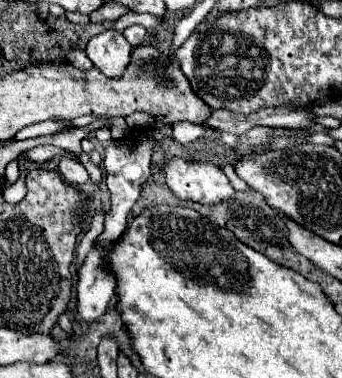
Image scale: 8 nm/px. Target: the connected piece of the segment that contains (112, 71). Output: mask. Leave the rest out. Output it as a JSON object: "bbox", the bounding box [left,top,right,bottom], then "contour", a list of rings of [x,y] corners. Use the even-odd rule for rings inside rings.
{"bbox":[86,29,132,79],"contour":[[[112,29],[92,37],[86,45],[86,55],[90,57],[90,61],[94,61],[94,67],[110,79],[122,77],[130,61],[130,51],[132,47],[124,39],[124,35]]]}

